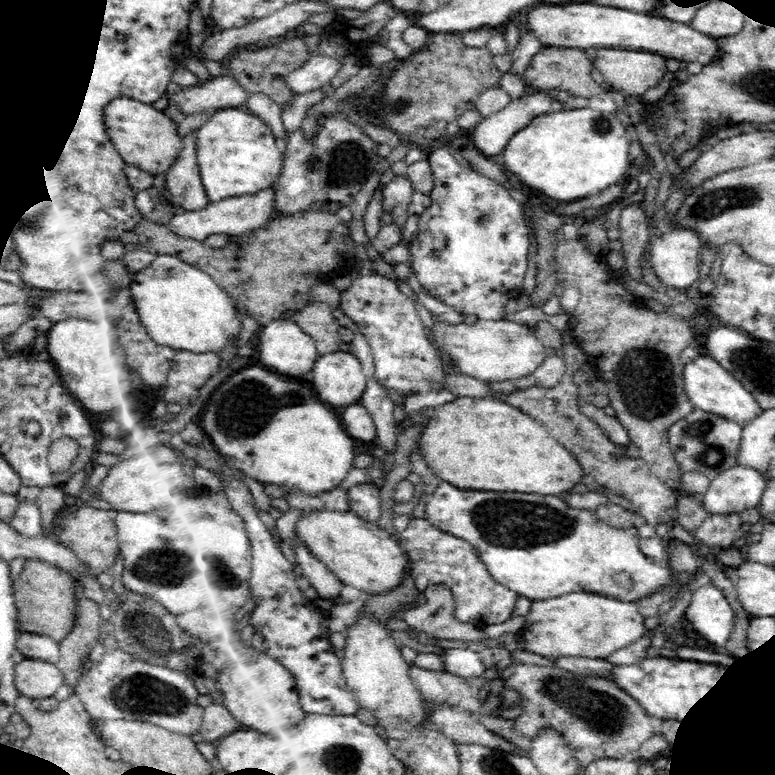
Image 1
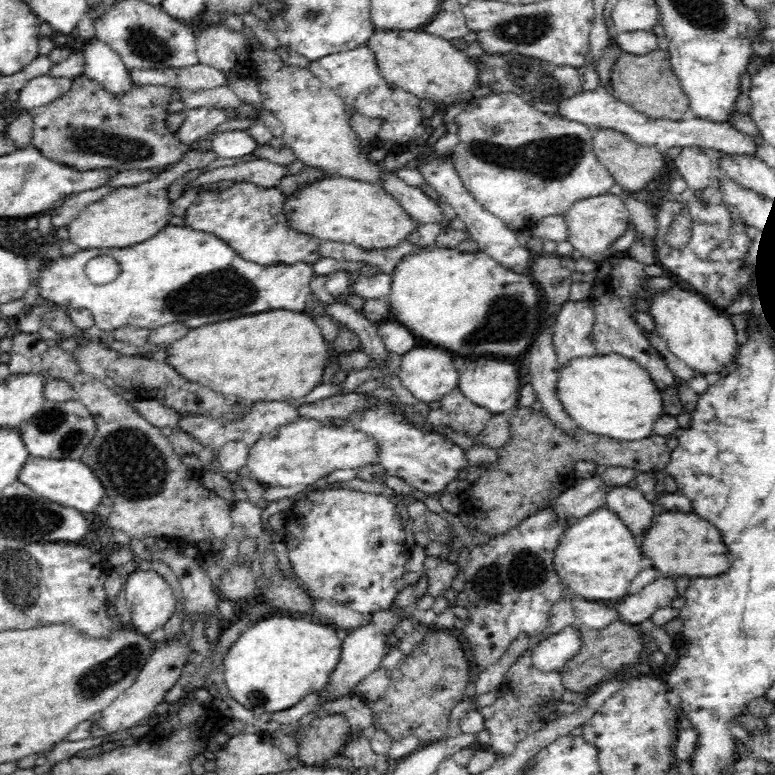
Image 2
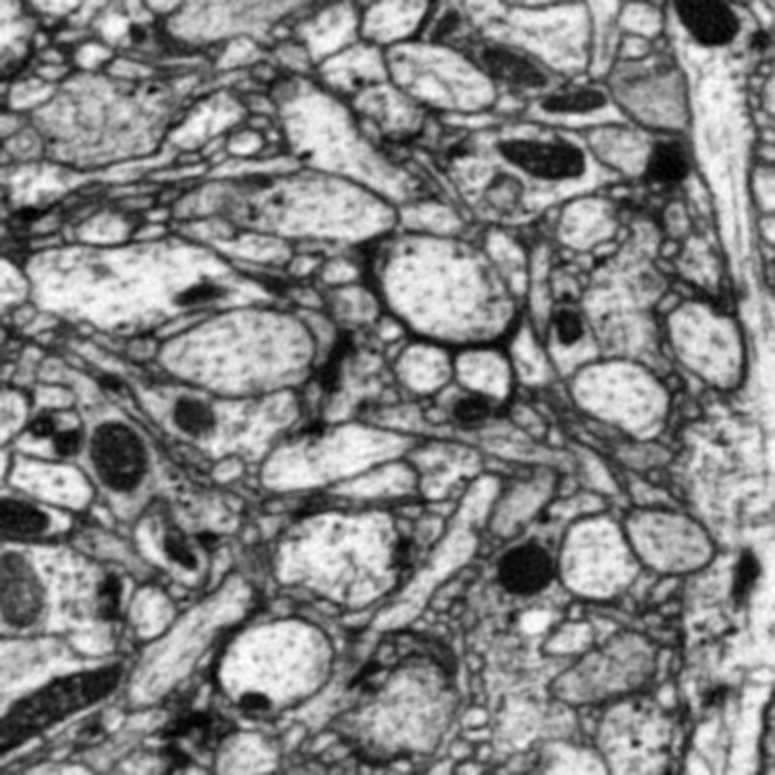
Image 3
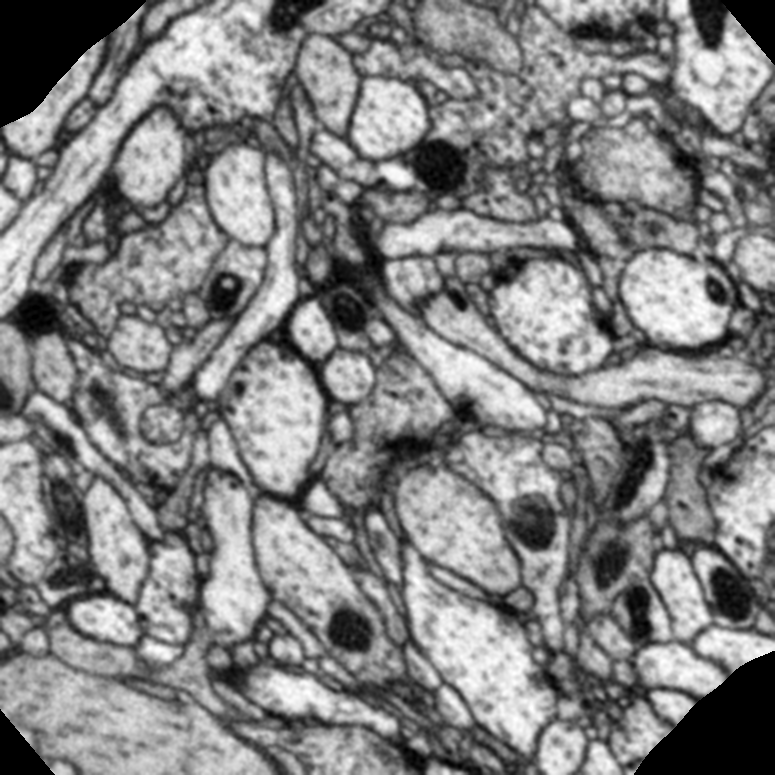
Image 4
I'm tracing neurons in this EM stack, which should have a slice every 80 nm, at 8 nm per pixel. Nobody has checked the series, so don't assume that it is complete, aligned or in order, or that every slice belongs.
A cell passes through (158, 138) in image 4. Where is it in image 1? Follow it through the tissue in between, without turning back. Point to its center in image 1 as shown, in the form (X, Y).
(89, 363)

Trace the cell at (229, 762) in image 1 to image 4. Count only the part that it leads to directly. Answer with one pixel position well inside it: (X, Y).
(106, 618)

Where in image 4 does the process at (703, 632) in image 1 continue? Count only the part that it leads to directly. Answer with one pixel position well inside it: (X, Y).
(561, 751)

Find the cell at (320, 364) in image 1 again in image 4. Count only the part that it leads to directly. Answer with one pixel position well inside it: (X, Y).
(347, 375)

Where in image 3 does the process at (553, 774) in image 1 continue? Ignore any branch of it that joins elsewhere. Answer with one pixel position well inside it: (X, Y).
(92, 55)

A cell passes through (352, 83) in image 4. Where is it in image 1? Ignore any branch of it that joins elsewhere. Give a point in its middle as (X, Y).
(145, 137)

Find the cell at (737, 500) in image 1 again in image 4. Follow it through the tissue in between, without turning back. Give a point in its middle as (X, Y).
(675, 665)

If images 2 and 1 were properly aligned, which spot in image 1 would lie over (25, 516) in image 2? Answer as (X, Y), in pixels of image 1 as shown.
(769, 371)

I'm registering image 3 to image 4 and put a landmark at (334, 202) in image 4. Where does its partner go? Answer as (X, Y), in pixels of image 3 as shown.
(564, 465)

